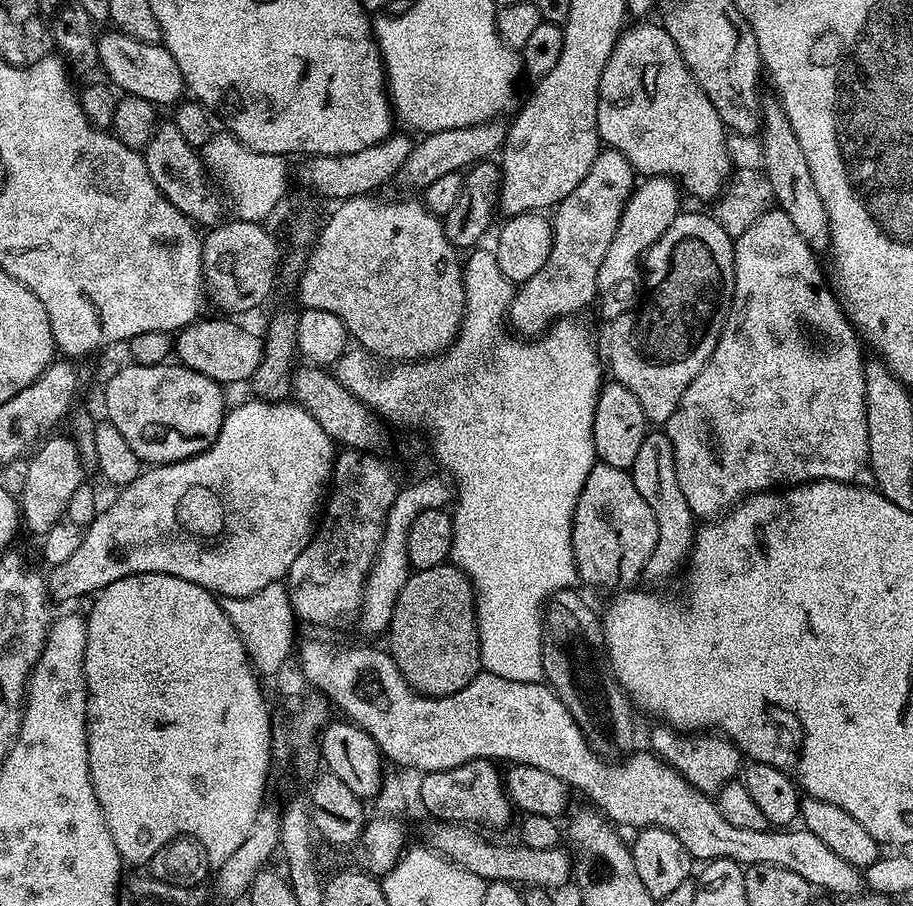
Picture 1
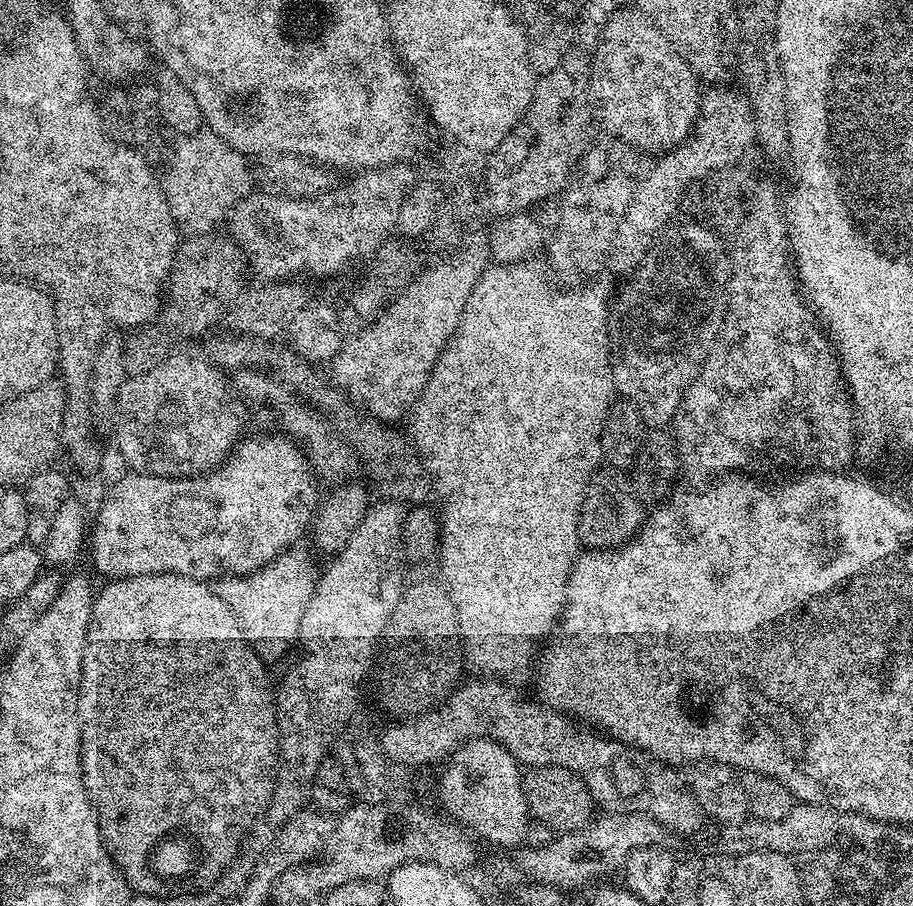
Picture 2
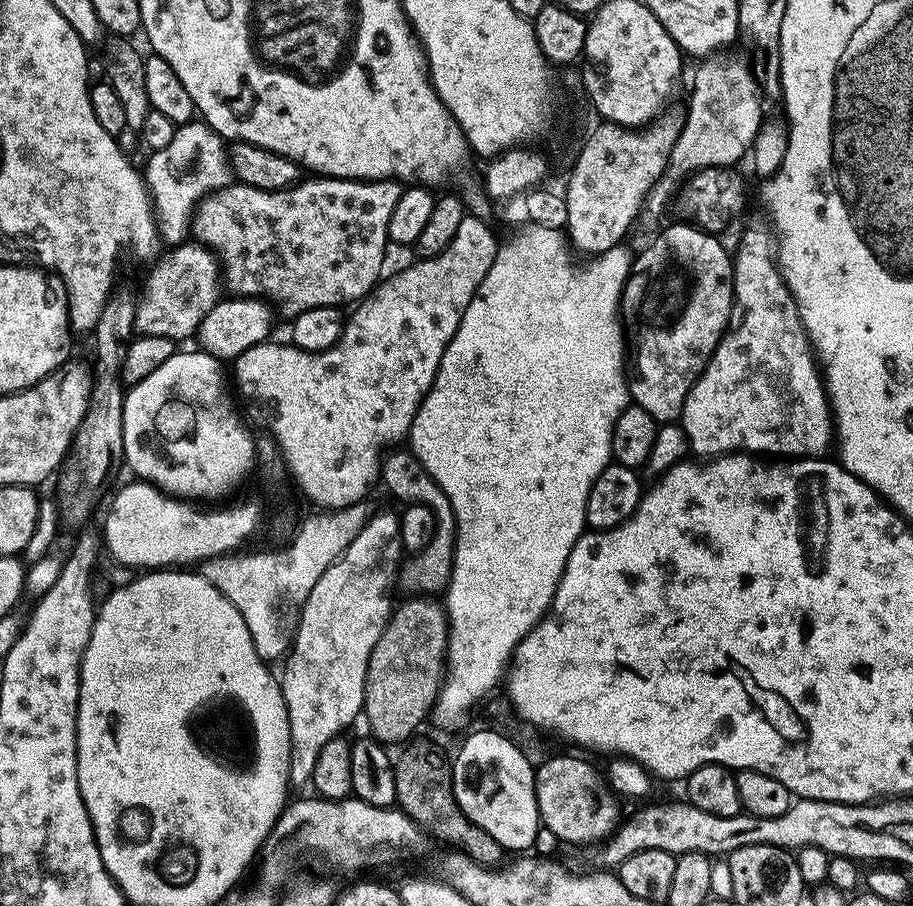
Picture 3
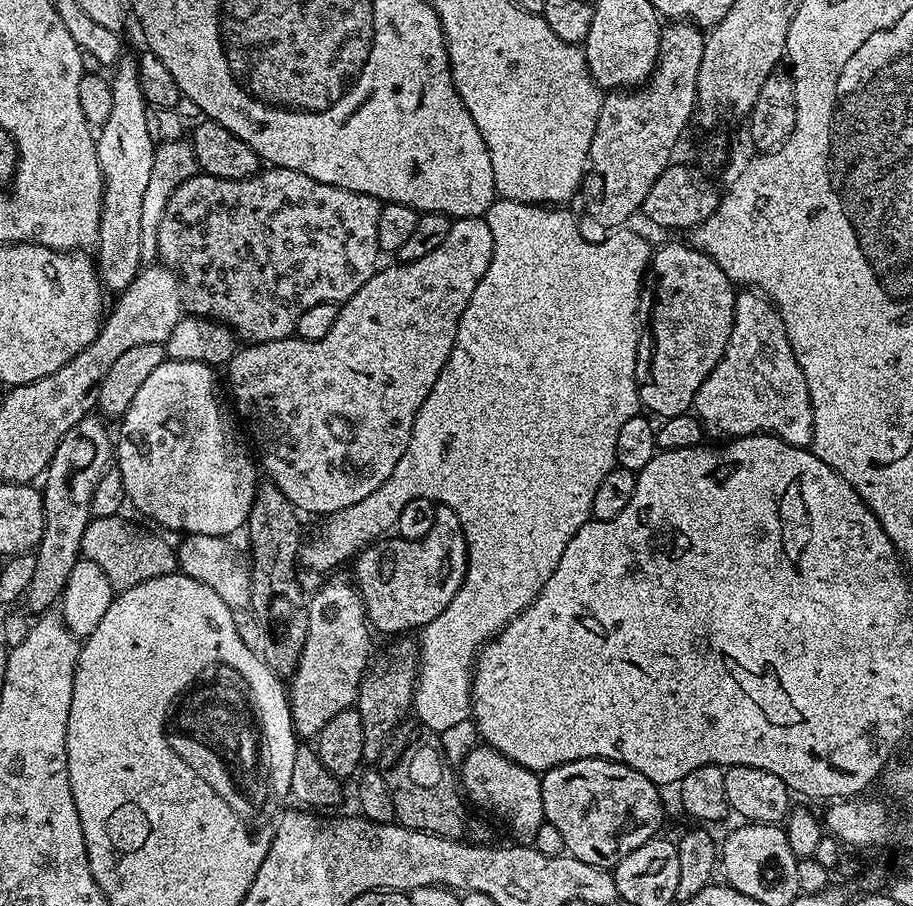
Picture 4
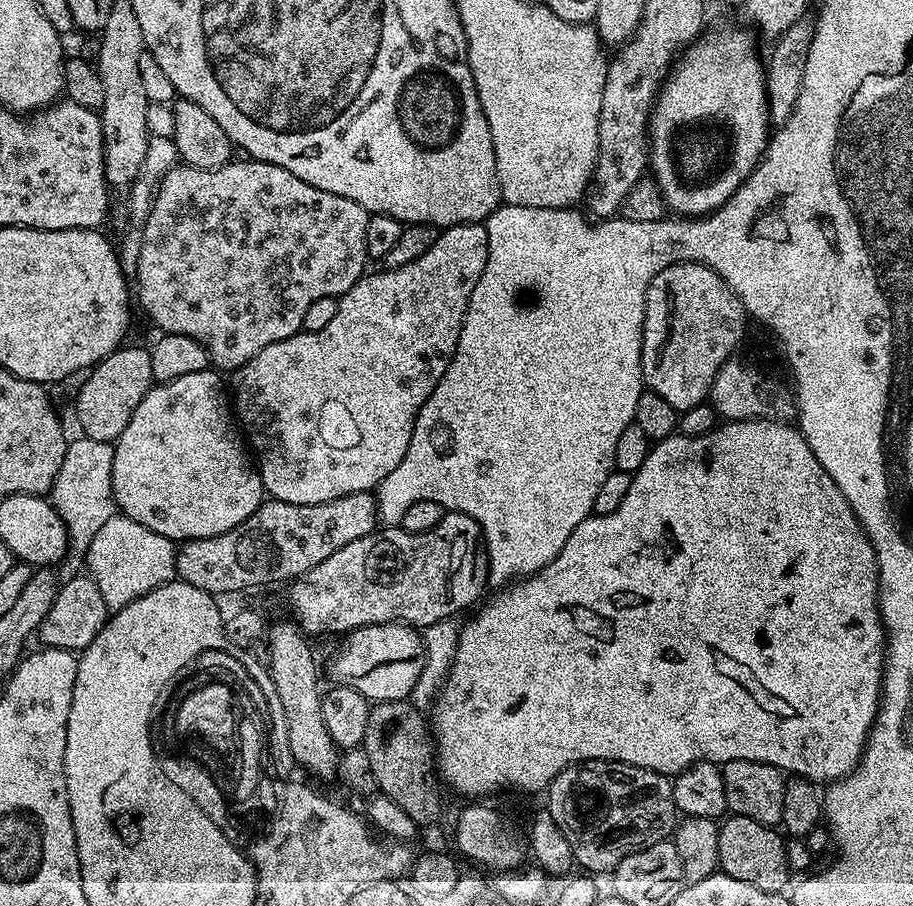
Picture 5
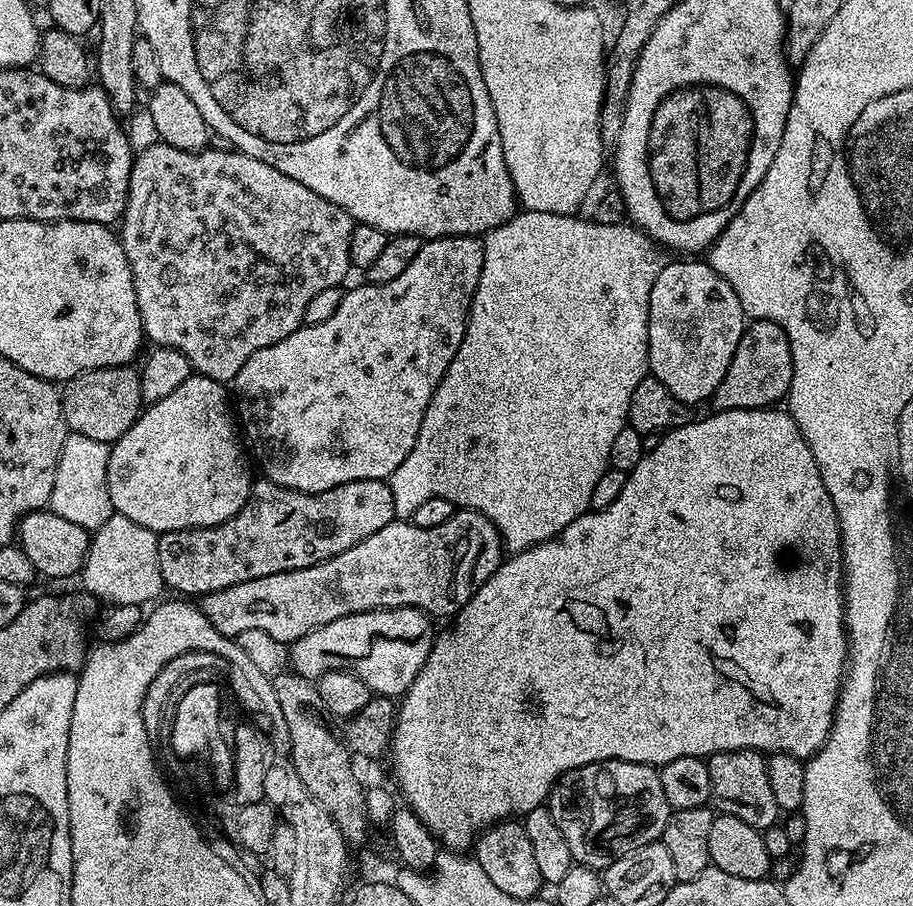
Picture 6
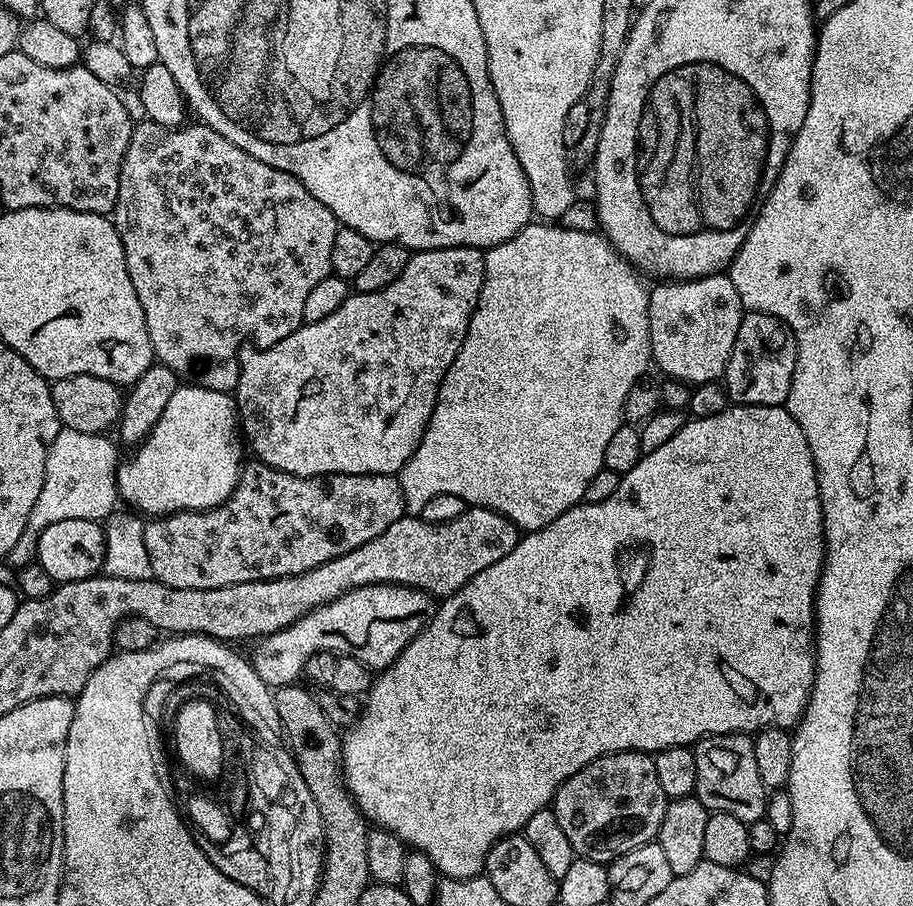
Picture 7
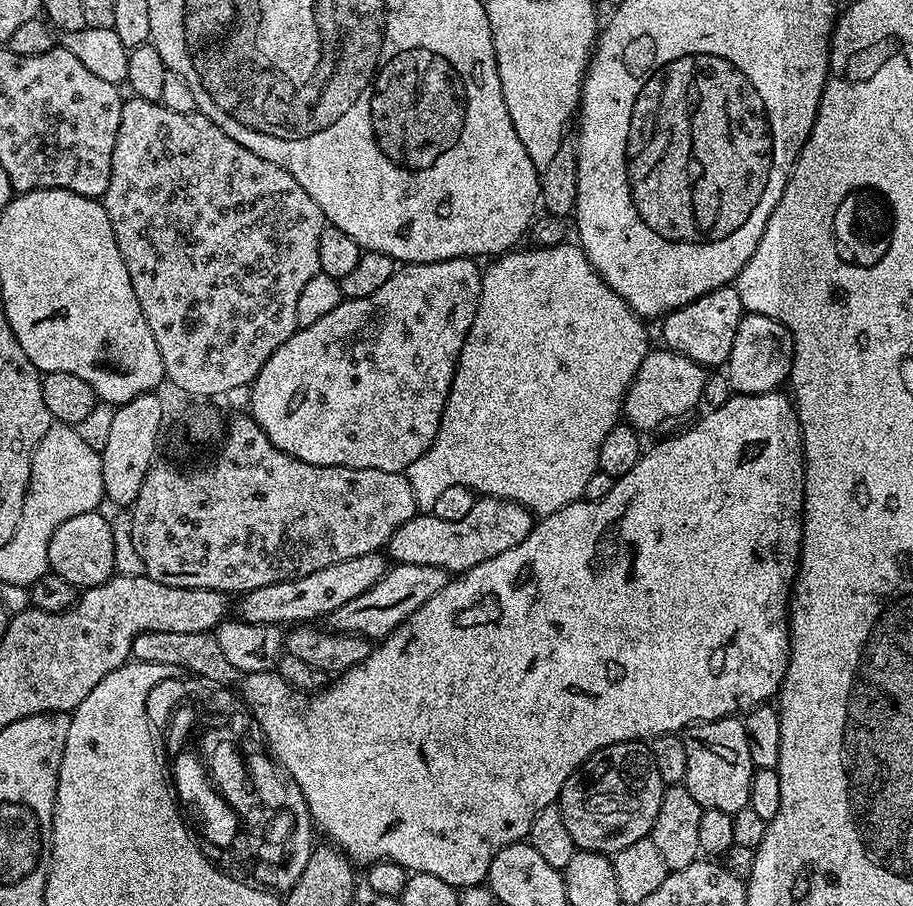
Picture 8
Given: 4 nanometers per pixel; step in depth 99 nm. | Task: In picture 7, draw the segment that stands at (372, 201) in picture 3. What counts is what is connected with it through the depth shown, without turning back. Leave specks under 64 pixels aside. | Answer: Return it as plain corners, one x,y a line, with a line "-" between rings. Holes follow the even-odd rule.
151,122
137,123
132,129
130,146
122,162
116,210
110,219
116,225
118,238
122,238
122,250
126,258
126,270
130,270
130,282
134,282
134,294
142,302
142,314
146,318
146,330
150,334
152,355
174,374
200,388
231,393
240,377
240,349
251,345
254,348
269,348
274,342
282,342
304,323
302,309
310,290
322,282
322,278
333,275
330,250
334,247
334,234
338,222
298,178
246,154
230,138
222,138
218,130
203,122
185,123
178,128
158,126

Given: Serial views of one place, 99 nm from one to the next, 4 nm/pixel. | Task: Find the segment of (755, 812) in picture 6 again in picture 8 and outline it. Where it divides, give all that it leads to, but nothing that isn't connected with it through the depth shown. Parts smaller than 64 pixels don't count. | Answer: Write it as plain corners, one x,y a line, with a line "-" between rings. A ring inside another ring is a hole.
727,716
726,718
718,718
717,720
704,720
700,724
690,724
682,732
684,745
686,746
686,774
684,775
684,788
690,790
690,795
694,798
694,802
698,802
701,808
713,808
714,810
722,810
723,812
737,812
748,807
748,799
750,798
750,782
752,781
752,759
750,758
750,742
746,738
746,730
744,729
743,719
736,716

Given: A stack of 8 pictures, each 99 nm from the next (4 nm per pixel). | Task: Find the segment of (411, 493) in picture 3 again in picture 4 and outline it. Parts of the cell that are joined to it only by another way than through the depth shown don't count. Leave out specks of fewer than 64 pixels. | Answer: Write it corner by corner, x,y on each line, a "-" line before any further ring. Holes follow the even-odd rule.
443,506
437,507
434,527
426,538
388,539
369,544
355,557
351,565
356,575
354,587
364,604
368,623
375,631
377,628
380,632
392,632
388,634
408,634
434,622
450,606
450,598
458,594
468,569
468,543
458,514

